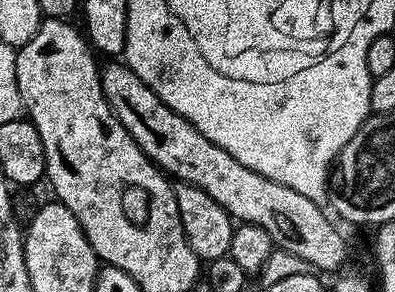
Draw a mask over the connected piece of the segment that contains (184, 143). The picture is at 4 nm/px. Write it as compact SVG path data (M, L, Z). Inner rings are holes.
M123 62L109 63L111 64L106 68L104 65L100 69L103 94L115 114L115 118L119 118L119 122L128 130L134 142L145 151L145 155L162 172L168 174L174 181L199 186L199 190L203 190L203 194L215 198L215 202L219 202L219 206L223 206L223 210L227 210L227 214L232 216L234 221L254 224L267 230L267 234L271 234L274 245L280 251L299 258L310 269L321 274L333 271L336 273L341 270L336 270L336 268L344 266L345 259L349 256L349 248L345 245L344 234L329 221L330 213L328 211L325 213L318 201L303 198L303 194L299 194L299 190L291 190L291 186L271 182L271 178L263 178L263 174L255 174L255 170L247 170L247 166L243 166L243 162L231 158L231 154L227 154L227 150L223 150L223 146L215 146L215 142L211 142L211 138L203 138L203 134L199 134L199 130L195 130L195 126L191 126L187 122L187 118L172 112L158 98L155 90L151 90L151 86L147 86L147 82L143 82L126 64Z

